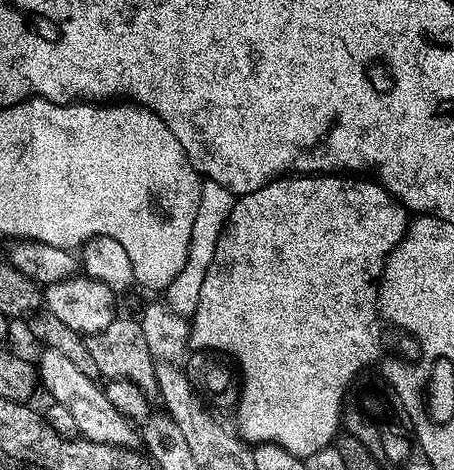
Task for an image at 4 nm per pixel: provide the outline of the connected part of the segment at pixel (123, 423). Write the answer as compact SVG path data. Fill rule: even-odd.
M46 348L41 353L39 363L37 362L38 380L42 388L45 387L51 395L50 400L54 404L65 407L74 416L80 436L86 441L108 443L121 448L134 448L138 444L139 437L136 428L127 417L113 407L104 388L98 382L88 379L87 375L65 355Z

